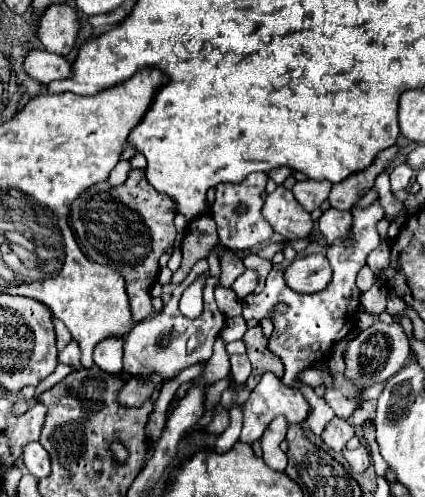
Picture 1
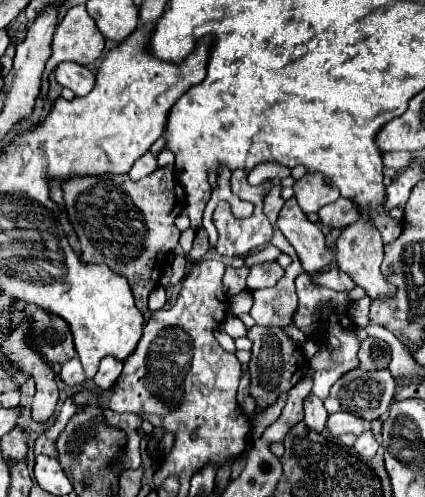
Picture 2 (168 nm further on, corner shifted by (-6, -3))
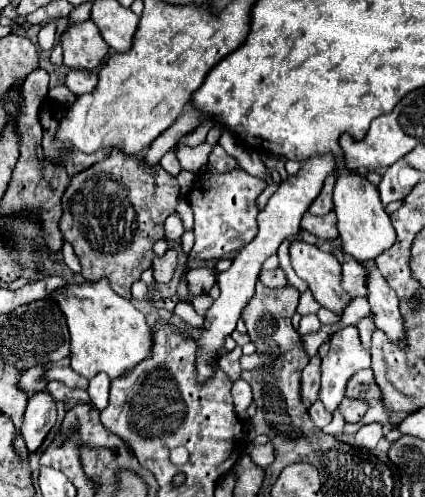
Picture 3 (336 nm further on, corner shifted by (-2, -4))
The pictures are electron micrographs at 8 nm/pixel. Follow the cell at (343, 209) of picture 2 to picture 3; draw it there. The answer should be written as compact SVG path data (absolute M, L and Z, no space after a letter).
M331 211L329 215L323 215L323 217L317 217L317 215L311 215L311 213L305 213L303 219L301 219L301 229L303 231L309 231L311 235L323 239L323 241L333 241L337 239L337 219L335 219L335 213Z

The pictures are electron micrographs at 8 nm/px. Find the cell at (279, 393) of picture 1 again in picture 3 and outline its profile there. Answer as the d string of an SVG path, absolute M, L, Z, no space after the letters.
M319 399L311 405L309 415L311 415L311 421L317 425L317 429L323 429L323 427L329 425L331 419L333 419L333 413L327 411L327 409L323 407L323 403L319 403Z

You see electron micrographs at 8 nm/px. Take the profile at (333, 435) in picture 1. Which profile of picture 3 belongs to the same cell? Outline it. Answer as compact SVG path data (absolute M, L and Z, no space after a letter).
M345 397L343 403L339 405L339 409L341 409L341 413L343 413L343 417L345 417L347 423L357 423L367 413L369 405L363 403L363 401L359 401L359 399L347 399Z

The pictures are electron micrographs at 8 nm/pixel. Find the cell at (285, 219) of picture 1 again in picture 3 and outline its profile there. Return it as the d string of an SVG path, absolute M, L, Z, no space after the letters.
M299 241L291 245L291 265L295 273L307 281L309 291L321 307L343 315L351 303L351 295L341 287L341 265L331 253Z

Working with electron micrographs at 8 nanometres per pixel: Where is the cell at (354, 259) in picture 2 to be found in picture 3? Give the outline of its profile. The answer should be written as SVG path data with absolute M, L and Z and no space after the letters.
M373 261L363 263L369 271L367 289L369 289L369 305L375 313L377 327L391 339L391 343L403 343L405 331L403 331L403 315L399 313L399 299L395 291L387 285L383 275L379 275L379 269Z

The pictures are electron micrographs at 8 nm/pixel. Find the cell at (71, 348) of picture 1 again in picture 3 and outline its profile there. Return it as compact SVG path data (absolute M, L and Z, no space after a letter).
M51 381L47 385L47 393L53 395L55 401L63 401L63 403L86 403L94 407L87 391L81 389L69 389L67 385L63 385L61 381Z

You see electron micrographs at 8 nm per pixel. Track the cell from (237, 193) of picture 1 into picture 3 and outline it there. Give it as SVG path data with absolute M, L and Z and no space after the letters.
M243 169L205 173L199 177L187 197L195 215L195 245L191 249L191 259L217 261L251 243L257 235L257 197L263 193L265 185L263 179L253 177Z

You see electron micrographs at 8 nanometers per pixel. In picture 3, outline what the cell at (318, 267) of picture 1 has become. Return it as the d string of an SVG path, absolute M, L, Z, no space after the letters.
M347 257L347 261L343 263L341 283L351 297L367 297L367 269L351 257Z

